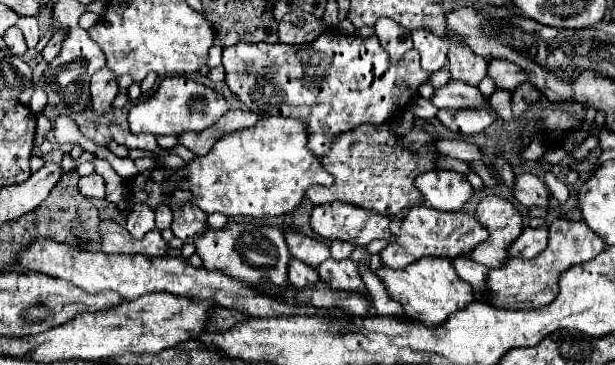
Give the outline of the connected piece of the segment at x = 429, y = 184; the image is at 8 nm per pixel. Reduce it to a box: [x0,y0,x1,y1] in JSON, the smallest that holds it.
[417,170,473,210]

